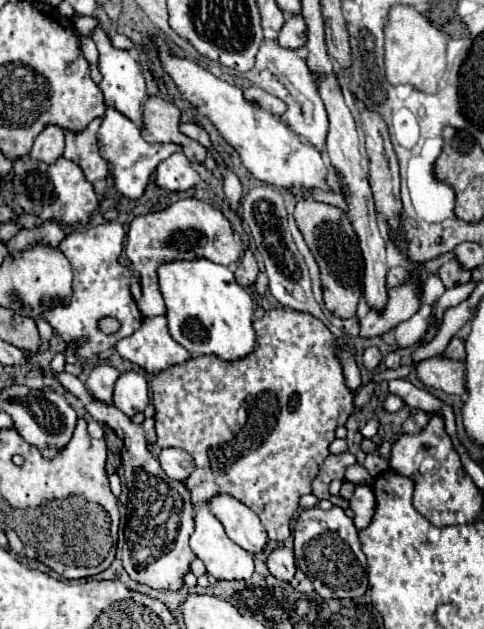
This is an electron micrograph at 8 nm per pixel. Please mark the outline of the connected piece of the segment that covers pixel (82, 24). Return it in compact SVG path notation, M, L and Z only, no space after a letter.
M80 16L80 18L76 18L74 22L76 22L76 28L78 28L78 32L80 32L82 36L90 36L92 30L94 30L94 26L96 26L96 20L90 18L90 16Z

